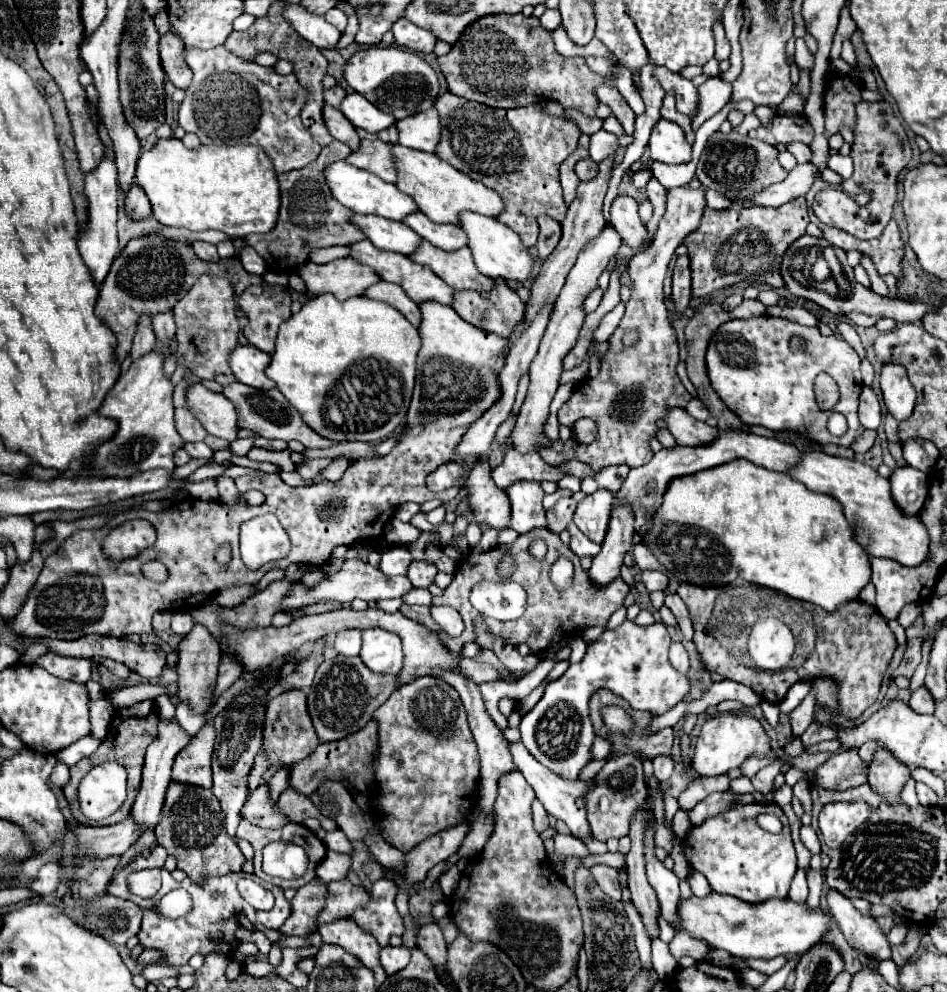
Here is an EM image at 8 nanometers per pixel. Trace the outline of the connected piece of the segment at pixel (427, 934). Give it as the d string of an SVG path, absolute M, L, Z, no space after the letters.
M435 922L423 925L418 932L418 948L434 962L436 968L442 968L448 976L446 970L446 942L444 936Z

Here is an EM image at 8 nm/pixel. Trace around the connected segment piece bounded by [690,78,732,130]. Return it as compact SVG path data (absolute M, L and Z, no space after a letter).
M708 78L702 86L698 86L698 108L696 116L690 118L692 130L698 130L708 118L712 118L720 108L728 102L728 94L732 94L732 86L720 82L718 78Z

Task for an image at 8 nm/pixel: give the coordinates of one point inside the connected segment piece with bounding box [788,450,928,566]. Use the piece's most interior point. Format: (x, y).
(880, 528)

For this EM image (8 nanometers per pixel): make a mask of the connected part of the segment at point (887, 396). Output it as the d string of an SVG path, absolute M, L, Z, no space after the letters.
M884 366L880 374L880 386L884 394L884 404L888 414L892 414L898 422L908 420L916 406L916 392L908 382L902 366Z

